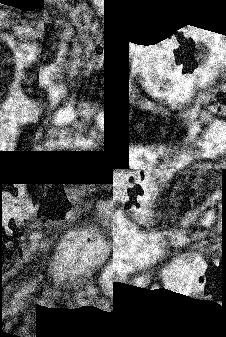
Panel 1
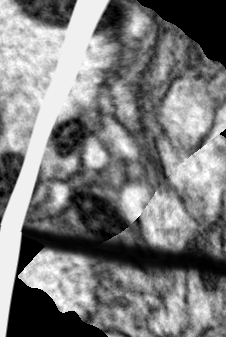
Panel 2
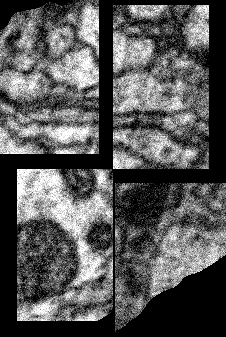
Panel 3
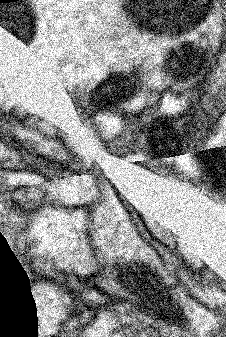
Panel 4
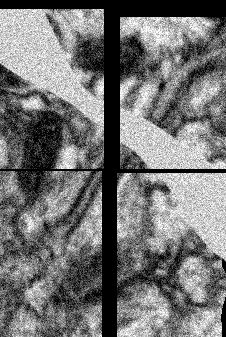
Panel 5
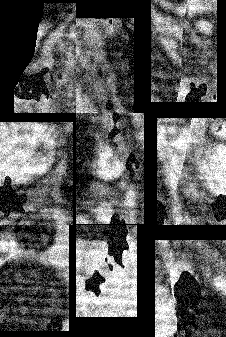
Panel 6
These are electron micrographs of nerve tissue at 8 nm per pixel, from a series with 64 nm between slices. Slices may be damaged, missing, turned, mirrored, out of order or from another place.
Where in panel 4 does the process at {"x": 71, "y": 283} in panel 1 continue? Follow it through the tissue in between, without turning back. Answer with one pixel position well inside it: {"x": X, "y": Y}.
{"x": 72, "y": 183}

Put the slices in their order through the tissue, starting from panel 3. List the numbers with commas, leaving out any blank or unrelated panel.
3, 5, 4, 2, 6, 1

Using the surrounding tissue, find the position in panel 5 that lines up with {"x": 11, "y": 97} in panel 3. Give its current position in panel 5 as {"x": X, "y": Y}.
{"x": 195, "y": 75}

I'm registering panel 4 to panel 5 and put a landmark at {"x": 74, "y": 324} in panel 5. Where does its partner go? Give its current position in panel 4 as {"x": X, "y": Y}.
{"x": 161, "y": 336}

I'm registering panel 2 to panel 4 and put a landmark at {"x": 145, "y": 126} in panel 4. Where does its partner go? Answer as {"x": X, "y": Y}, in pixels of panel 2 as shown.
{"x": 84, "y": 186}

